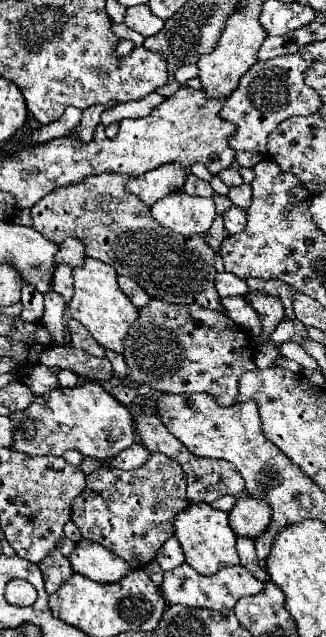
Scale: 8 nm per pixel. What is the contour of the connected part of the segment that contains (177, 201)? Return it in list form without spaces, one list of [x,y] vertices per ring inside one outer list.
[[[177,191],[165,199],[159,199],[151,207],[151,215],[163,227],[169,227],[181,235],[207,233],[215,217],[215,203],[211,197],[195,197],[185,191]]]

